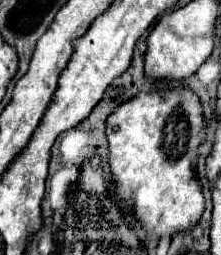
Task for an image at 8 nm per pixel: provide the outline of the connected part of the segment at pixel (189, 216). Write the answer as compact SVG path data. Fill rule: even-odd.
M182 86L138 94L132 100L120 104L108 118L108 166L116 184L116 196L128 206L132 206L136 220L156 238L172 238L178 232L192 230L204 212L204 196L194 180L202 120L204 116L198 96L190 88Z

